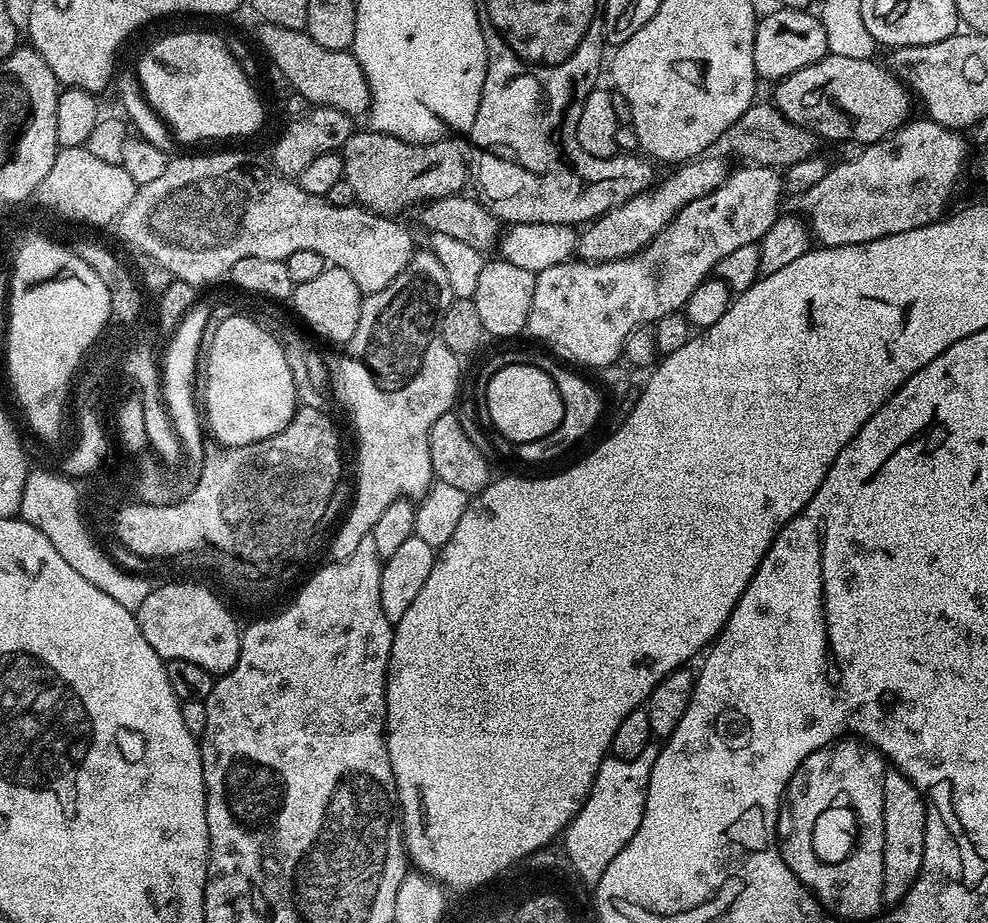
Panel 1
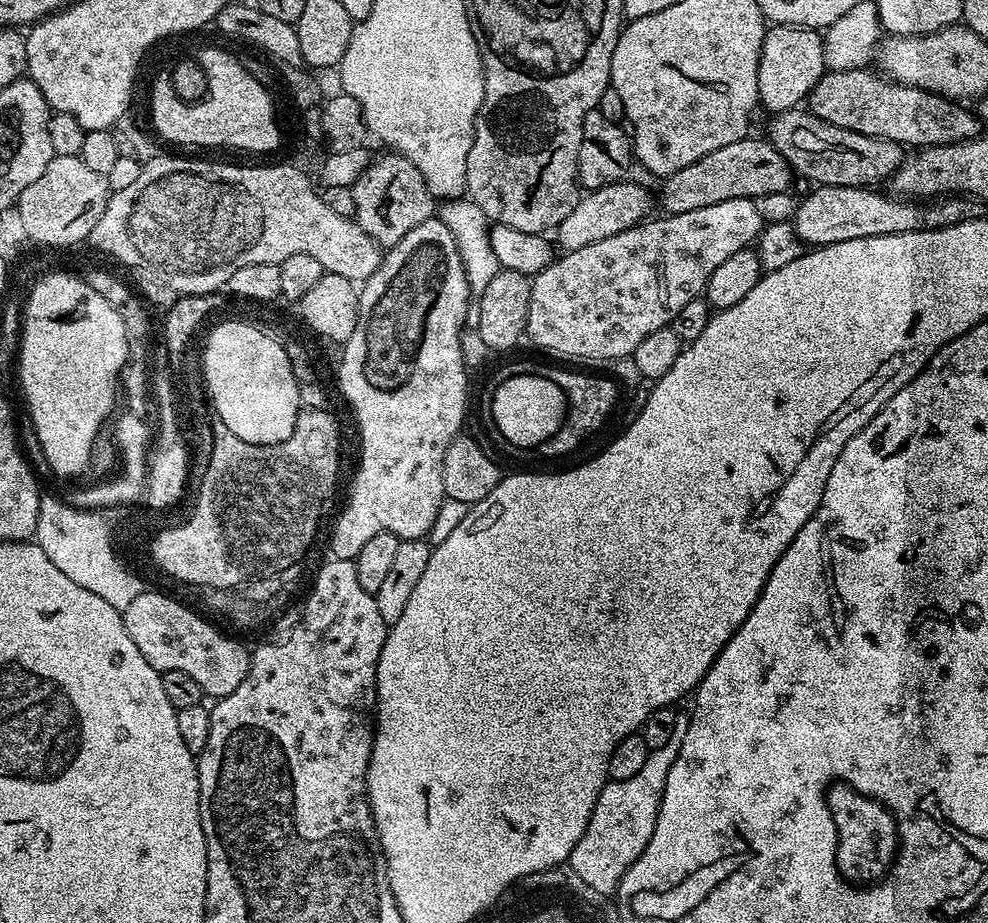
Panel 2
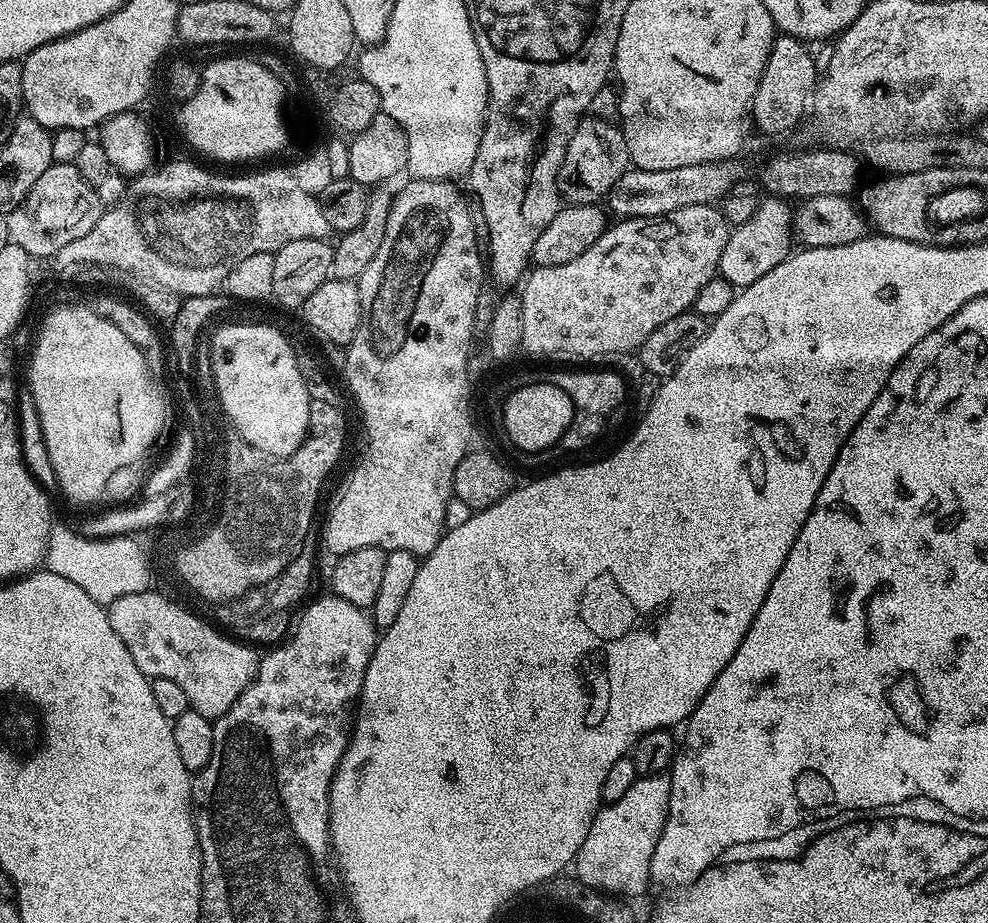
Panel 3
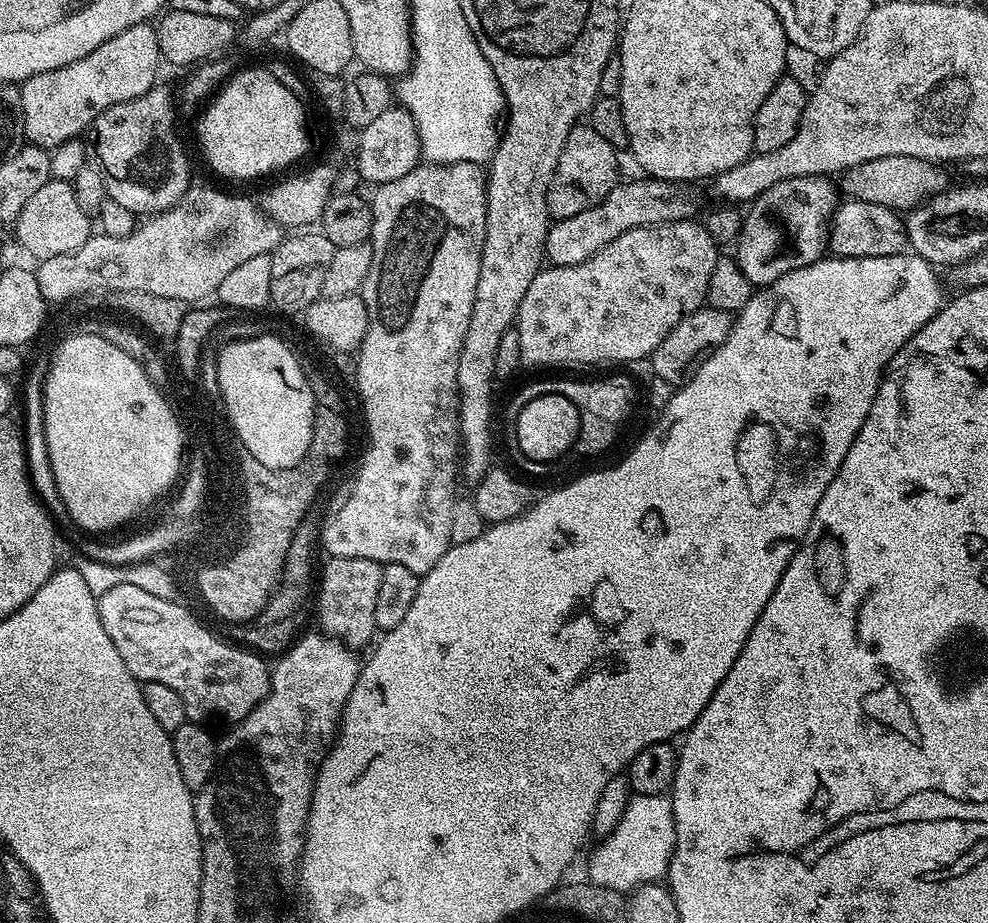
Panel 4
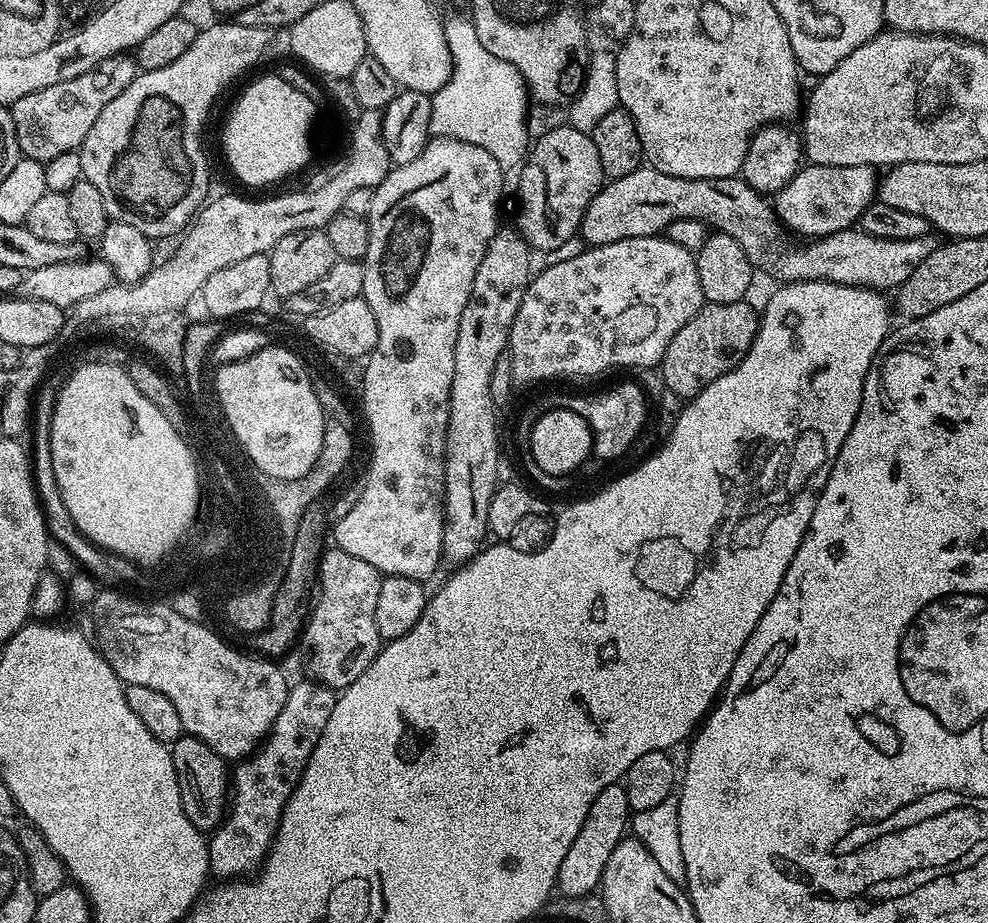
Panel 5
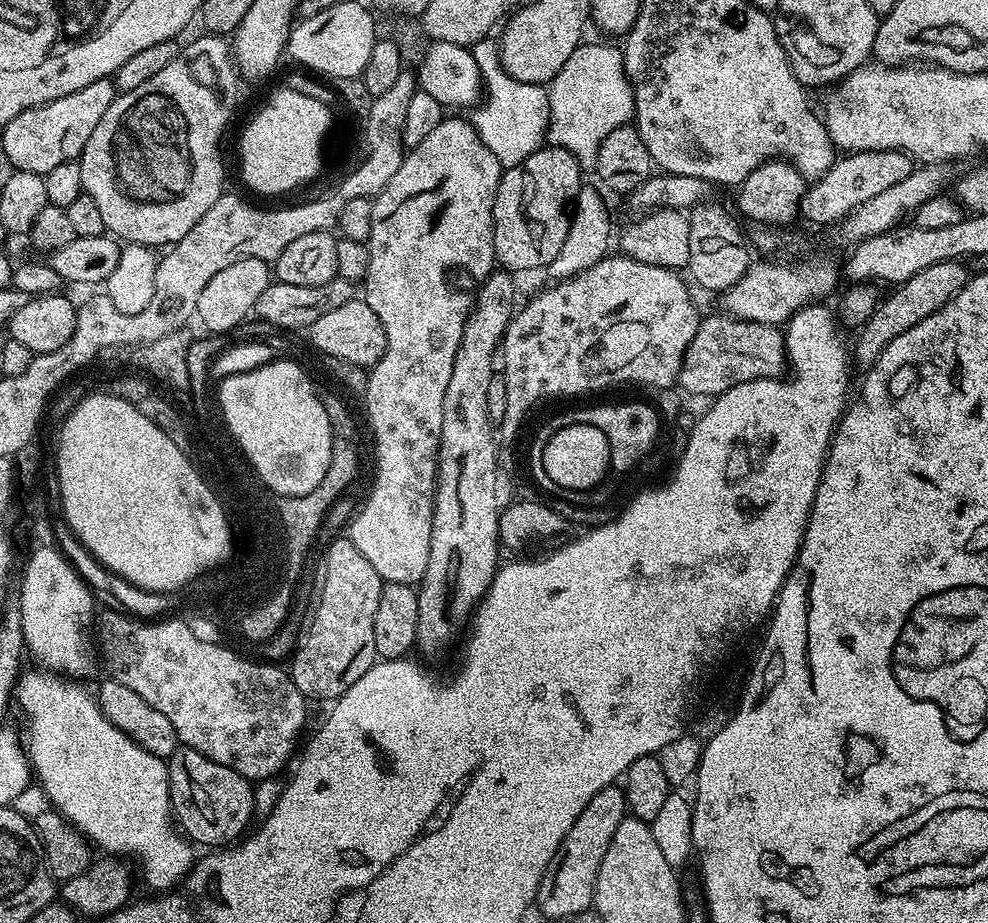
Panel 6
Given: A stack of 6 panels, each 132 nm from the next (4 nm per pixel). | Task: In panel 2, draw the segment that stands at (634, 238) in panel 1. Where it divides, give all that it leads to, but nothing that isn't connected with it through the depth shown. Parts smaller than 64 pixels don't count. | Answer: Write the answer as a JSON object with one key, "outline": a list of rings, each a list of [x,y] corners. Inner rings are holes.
{"outline":[[[752,139],[730,142],[730,146],[722,146],[722,150],[714,150],[706,158],[698,158],[698,162],[690,162],[690,166],[682,166],[682,170],[663,177],[660,196],[658,192],[659,207],[661,204],[663,211],[673,216],[686,214],[686,210],[702,210],[702,206],[714,206],[714,202],[730,198],[750,200],[762,194],[789,191],[794,179],[791,165],[767,139]]]}

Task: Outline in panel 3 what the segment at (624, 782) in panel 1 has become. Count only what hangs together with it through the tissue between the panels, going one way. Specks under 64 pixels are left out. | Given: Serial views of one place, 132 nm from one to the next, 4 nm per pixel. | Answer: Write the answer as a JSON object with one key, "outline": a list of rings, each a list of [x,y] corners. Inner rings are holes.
{"outline":[[[668,772],[644,774],[622,798],[605,803],[596,813],[594,822],[590,822],[586,842],[582,842],[578,850],[574,861],[575,877],[600,888],[624,890],[634,898],[640,897],[651,883],[654,846],[658,846],[658,838],[662,838],[666,826],[671,785],[672,777]]]}

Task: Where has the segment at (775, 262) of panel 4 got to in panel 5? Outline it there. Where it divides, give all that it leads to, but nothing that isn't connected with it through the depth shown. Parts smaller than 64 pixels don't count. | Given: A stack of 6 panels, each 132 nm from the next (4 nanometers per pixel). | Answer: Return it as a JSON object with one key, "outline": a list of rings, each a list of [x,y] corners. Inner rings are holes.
{"outline":[[[808,164],[801,167],[788,185],[781,192],[775,193],[774,211],[780,217],[781,225],[792,232],[804,236],[800,238],[815,238],[829,236],[841,232],[843,228],[851,228],[859,221],[865,210],[870,207],[878,196],[878,172],[871,164],[866,166],[822,166]]]}

